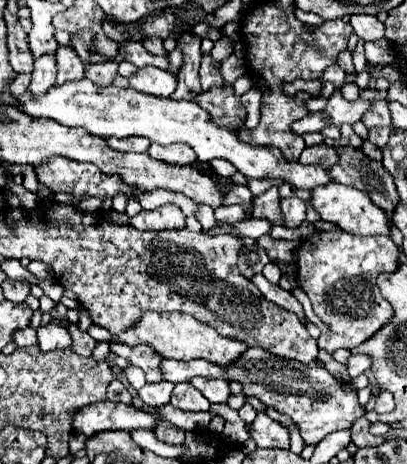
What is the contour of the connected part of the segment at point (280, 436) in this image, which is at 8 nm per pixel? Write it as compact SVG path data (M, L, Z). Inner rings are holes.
M260 413L250 429L250 435L256 443L256 447L290 447L290 437L286 427L282 427L278 421L270 419L266 413Z

